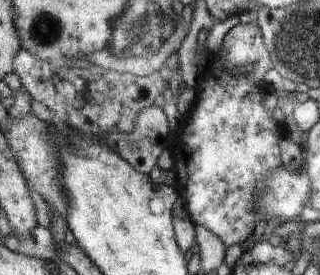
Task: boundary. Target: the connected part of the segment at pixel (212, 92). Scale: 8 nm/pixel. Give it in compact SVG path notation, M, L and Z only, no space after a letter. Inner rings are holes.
M239 23L232 27L223 39L218 58L212 61L208 69L200 71L197 77L197 102L186 122L189 135L183 139L187 147L187 158L182 164L173 161L177 189L185 197L192 222L209 229L226 247L243 243L254 235L253 229L257 221L263 217L261 199L268 190L269 179L276 174L282 163L279 127L273 113L267 111L263 103L263 86L269 86L265 82L265 75L271 68L271 52L265 47L263 32L258 25ZM249 64L254 66L252 72L245 69Z

